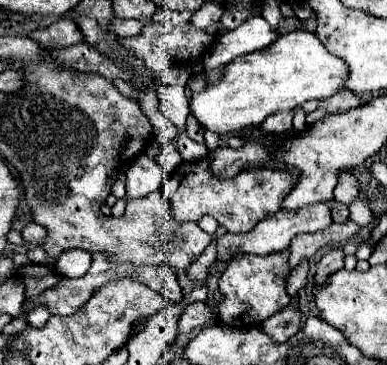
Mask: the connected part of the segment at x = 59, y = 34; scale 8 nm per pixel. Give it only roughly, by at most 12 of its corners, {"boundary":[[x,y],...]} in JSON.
{"boundary":[[57,19],[33,31],[31,39],[47,49],[81,43],[73,19]]}

